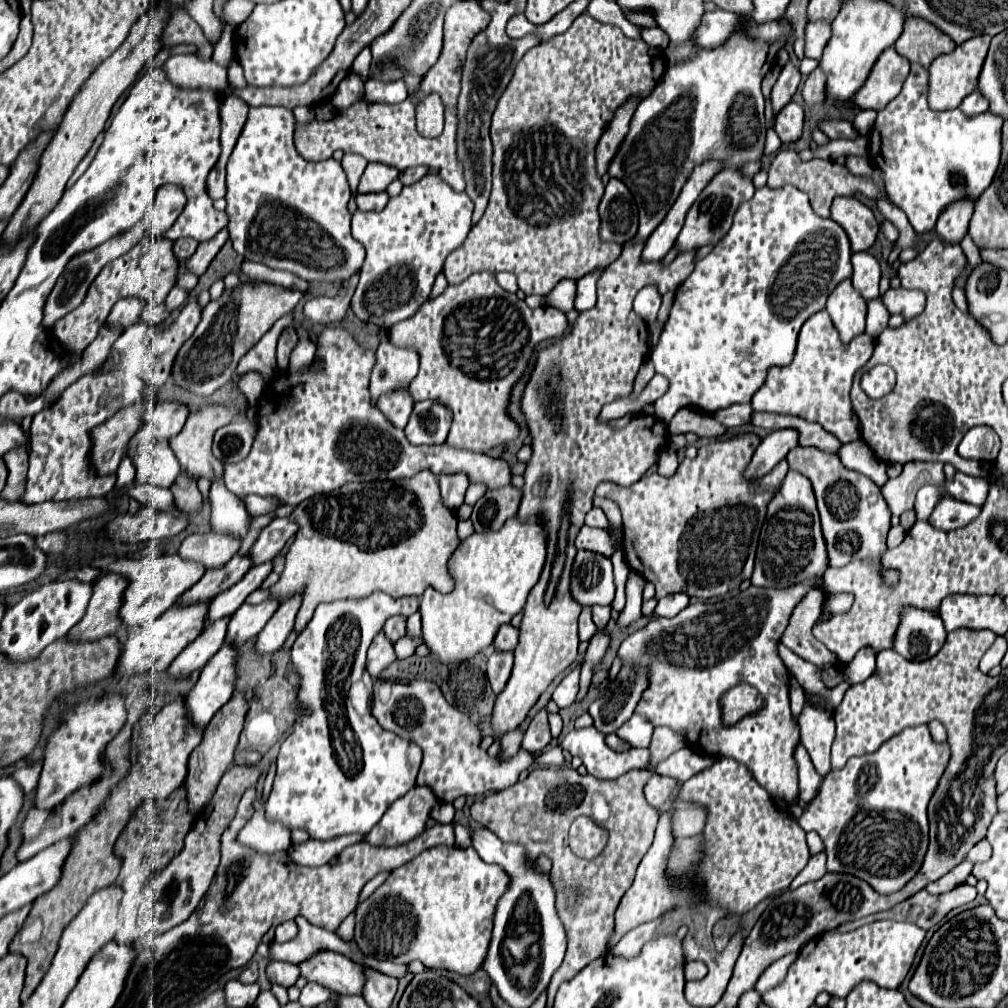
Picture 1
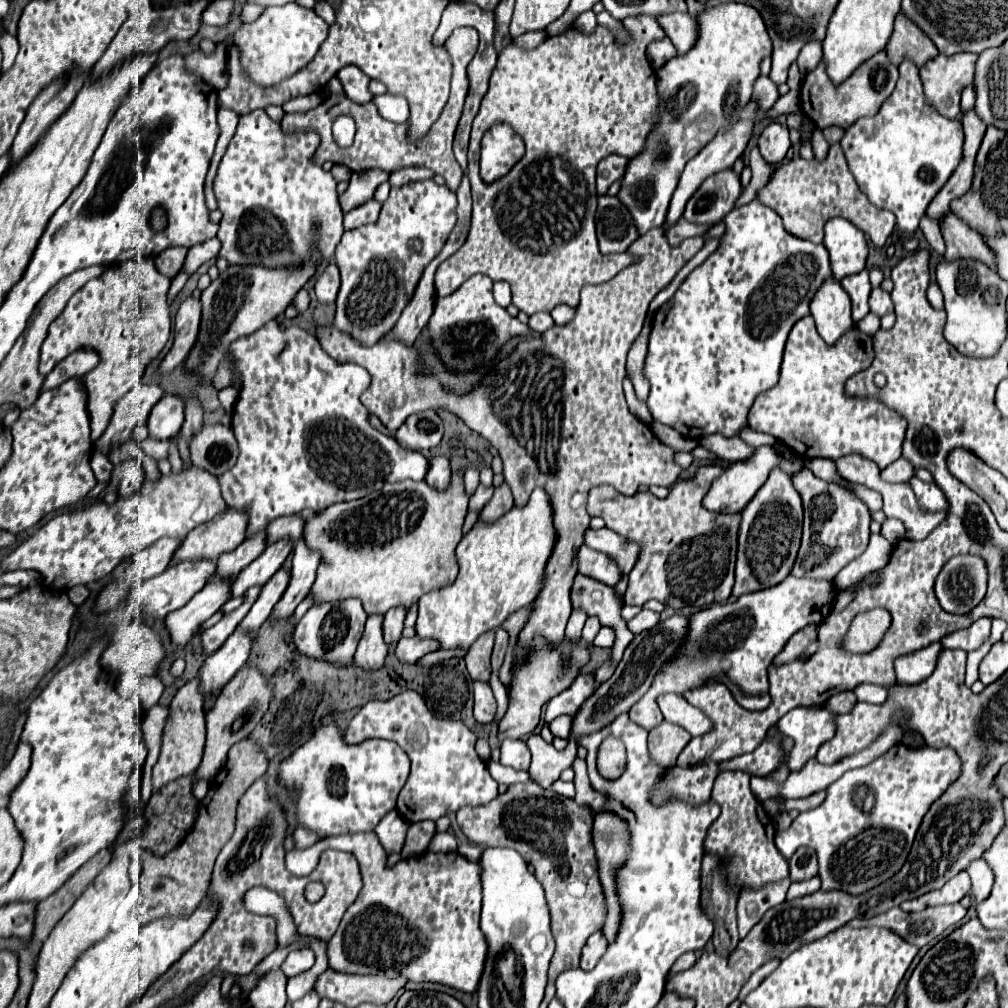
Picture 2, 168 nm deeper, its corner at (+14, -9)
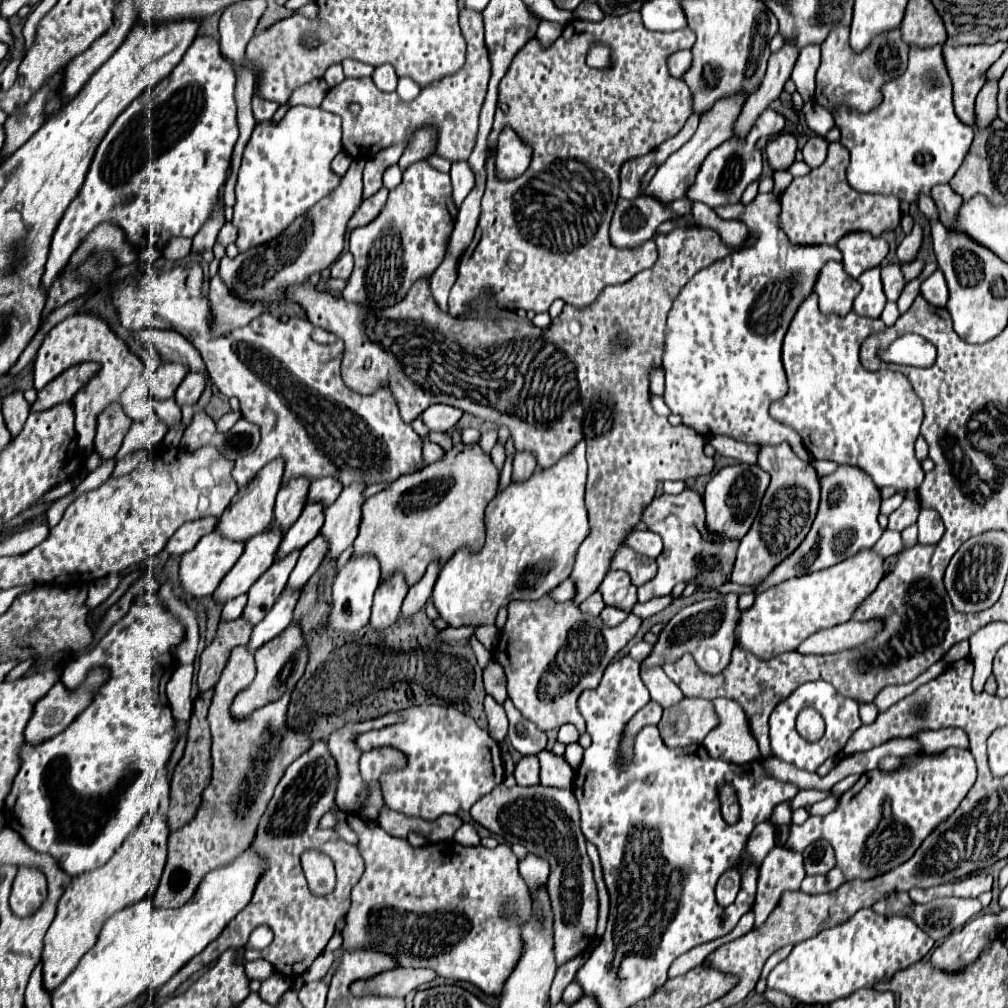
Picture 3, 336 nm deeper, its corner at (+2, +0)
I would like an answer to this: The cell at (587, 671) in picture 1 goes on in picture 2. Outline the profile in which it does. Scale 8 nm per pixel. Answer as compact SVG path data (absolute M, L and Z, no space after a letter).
M558 716L556 720L550 722L550 730L554 736L560 736L560 738L568 738L568 732L570 732L570 716Z

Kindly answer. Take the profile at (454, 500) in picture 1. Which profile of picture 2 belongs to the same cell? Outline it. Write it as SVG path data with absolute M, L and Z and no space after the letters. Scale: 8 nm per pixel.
M432 456L432 468L428 470L426 484L436 490L446 490L450 486L450 480L452 480L452 470L448 458Z

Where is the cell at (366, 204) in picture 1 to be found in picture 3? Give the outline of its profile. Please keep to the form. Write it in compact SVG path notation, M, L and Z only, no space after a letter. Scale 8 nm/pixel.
M382 187L376 195L372 195L370 199L366 199L366 201L358 207L358 211L354 213L354 217L352 217L350 223L348 223L348 229L356 229L356 227L368 225L368 223L380 213L380 209L384 207L386 199L388 199L388 189Z

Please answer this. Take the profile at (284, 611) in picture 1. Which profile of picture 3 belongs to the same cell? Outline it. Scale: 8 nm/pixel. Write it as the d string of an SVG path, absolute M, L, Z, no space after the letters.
M356 481L350 483L348 487L344 487L336 503L332 503L324 511L326 521L320 533L332 543L324 561L332 561L334 557L338 557L358 537L358 527L362 521L362 503L364 503L362 493L366 487L368 487L366 483L356 483Z

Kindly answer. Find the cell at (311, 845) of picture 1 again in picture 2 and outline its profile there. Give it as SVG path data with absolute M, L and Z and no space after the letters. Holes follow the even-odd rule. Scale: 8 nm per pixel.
M360 832L356 836L336 836L332 840L320 840L306 850L290 850L286 854L288 872L296 876L308 876L316 868L320 854L328 848L352 852L360 860L360 870L364 876L364 888L360 896L346 910L336 934L328 942L330 968L338 972L350 972L350 974L382 974L388 978L402 974L412 982L440 982L444 986L450 986L462 992L476 990L476 984L480 980L480 968L484 968L484 952L486 952L484 936L478 926L482 888L480 888L480 876L478 876L480 866L476 862L470 862L464 856L458 856L454 852L450 854L426 852L422 856L400 860L396 866L386 868L386 852L380 846L378 836L374 832ZM376 912L382 914L384 918L394 914L396 928L392 930L384 922L374 924L370 918Z

